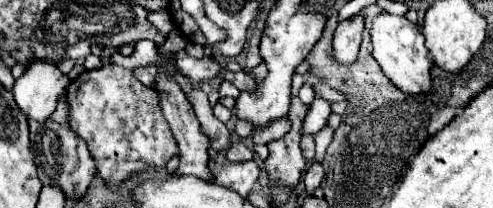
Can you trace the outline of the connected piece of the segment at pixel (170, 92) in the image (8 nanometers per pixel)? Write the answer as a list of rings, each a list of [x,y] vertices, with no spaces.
[[[162,71],[158,73],[156,77],[156,91],[160,93],[160,105],[162,105],[162,111],[164,111],[164,117],[166,121],[170,123],[170,129],[178,141],[178,149],[180,149],[180,165],[178,165],[178,173],[184,173],[184,175],[194,175],[194,177],[200,177],[204,181],[212,181],[212,173],[208,169],[208,149],[210,149],[210,141],[206,135],[202,135],[200,131],[200,123],[196,121],[196,115],[194,115],[194,109],[192,105],[188,103],[184,91],[180,89],[180,85],[166,77]]]

